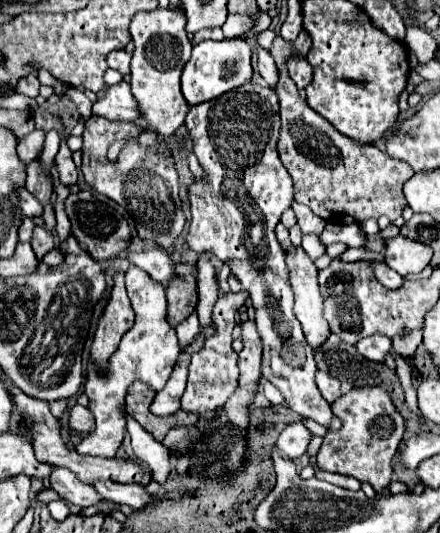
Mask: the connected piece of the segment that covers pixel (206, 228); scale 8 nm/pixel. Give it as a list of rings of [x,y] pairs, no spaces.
[[[247,83],[235,91],[225,93],[215,101],[205,101],[203,105],[191,107],[185,125],[189,139],[193,141],[193,153],[207,171],[207,181],[201,185],[201,189],[197,181],[189,189],[193,219],[185,243],[195,253],[203,253],[209,249],[215,257],[229,263],[231,273],[241,281],[243,289],[251,293],[251,301],[255,307],[255,323],[263,341],[263,377],[285,393],[285,399],[295,413],[311,417],[323,427],[329,427],[331,405],[321,397],[315,385],[317,367],[313,361],[313,349],[307,345],[301,325],[293,315],[293,293],[287,277],[285,253],[275,237],[275,225],[279,223],[281,213],[287,211],[293,203],[293,181],[277,155],[281,119],[275,91],[269,87],[259,87],[255,83]]]

